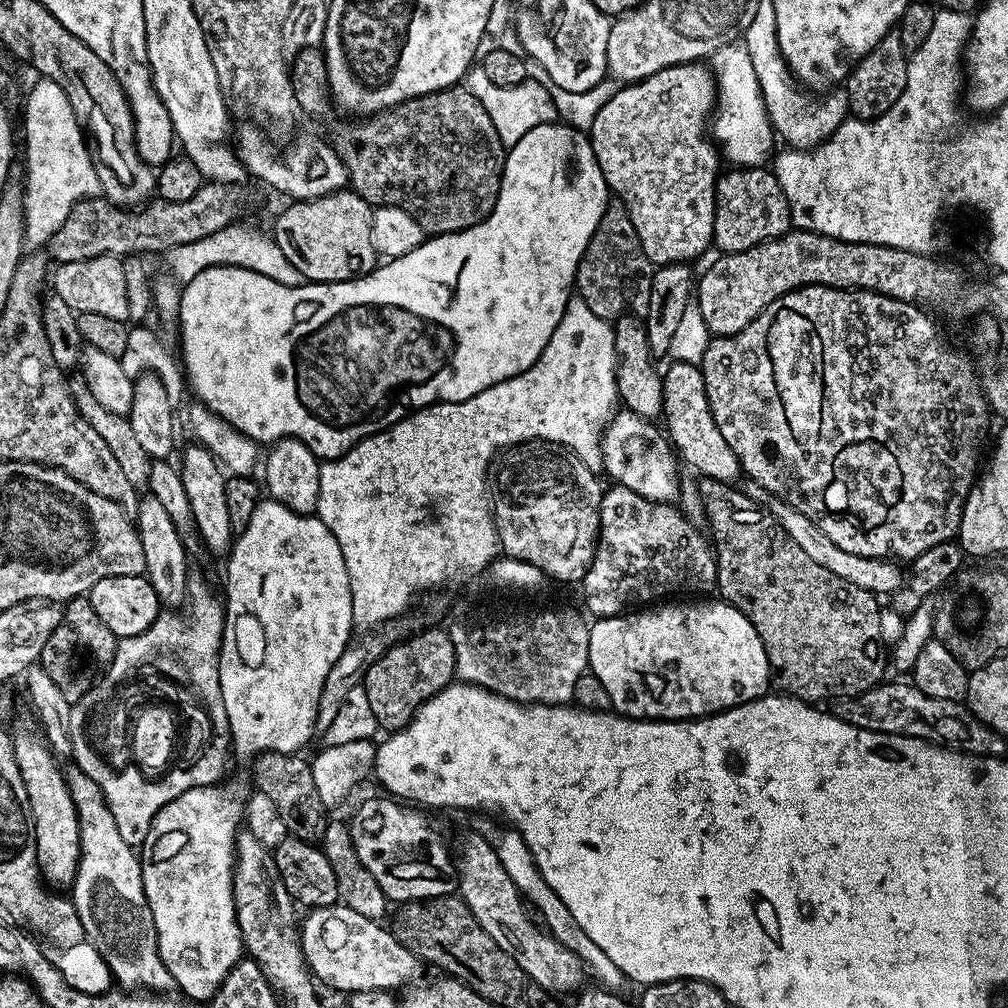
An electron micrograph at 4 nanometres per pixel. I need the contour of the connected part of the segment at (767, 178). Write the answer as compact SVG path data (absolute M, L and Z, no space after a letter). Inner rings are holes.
M764 166L758 168L737 167L735 170L728 171L716 178L716 209L714 210L712 244L720 247L721 253L750 250L754 246L765 244L768 240L777 240L778 237L793 231L792 211L786 202L786 194L782 194L782 186L778 182L775 172Z

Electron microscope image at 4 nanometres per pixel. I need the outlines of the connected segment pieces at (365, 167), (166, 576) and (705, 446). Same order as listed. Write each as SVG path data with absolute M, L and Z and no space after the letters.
M453 86L451 88L443 88L437 92L431 92L425 96L415 96L406 102L402 102L398 106L388 108L384 112L378 112L374 116L357 119L356 124L344 124L336 132L336 137L331 137L330 143L335 148L338 158L342 160L342 166L346 166L346 174L348 175L348 183L351 191L357 192L367 204L373 206L394 206L406 210L406 214L410 214L418 222L418 226L422 226L422 230L426 234L432 236L441 236L447 232L461 233L468 231L469 228L483 222L494 210L494 206L498 202L498 194L502 186L502 174L504 173L504 157L506 155L506 147L502 139L499 138L494 123L490 120L490 115L486 112L486 107L482 106L482 102L465 86Z
M151 494L139 497L134 513L134 523L136 532L142 542L144 570L148 580L158 594L161 605L172 610L179 609L179 604L181 607L188 595L188 582L190 579L190 573L188 573L187 568L189 553L184 546L183 535L178 532L174 522L170 522L170 514L166 514L166 509L162 507L162 502L158 502L158 498Z
M681 360L669 363L669 365L669 368L665 367L662 372L664 378L664 385L662 386L662 402L664 403L662 420L668 423L666 435L677 457L683 463L685 460L694 471L701 472L699 474L701 477L709 480L736 482L736 479L741 479L742 469L738 458L734 454L734 450L730 450L729 444L726 443L726 438L722 438L722 434L718 430L718 422L714 422L714 414L710 410L710 402L706 398L706 382L699 367Z

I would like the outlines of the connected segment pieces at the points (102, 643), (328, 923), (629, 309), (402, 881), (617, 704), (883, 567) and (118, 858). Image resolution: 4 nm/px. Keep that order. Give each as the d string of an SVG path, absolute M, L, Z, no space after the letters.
M77 598L63 605L61 621L50 634L45 648L41 652L39 663L54 680L54 684L62 690L68 701L81 700L92 687L98 677L110 666L116 653L118 637L112 633L110 626L94 614L94 606L87 598Z
M339 902L325 908L313 908L307 915L305 920L303 917L302 927L299 929L300 944L304 948L304 962L308 966L309 973L321 985L324 983L328 988L337 988L344 994L351 994L375 988L400 990L417 979L416 971L422 968L422 961L413 952L406 950L406 946L402 946L402 942L398 942L396 935L381 921L366 918Z
M612 202L609 203L608 209L606 209L602 214L602 222L598 222L598 230L594 230L594 234L590 238L590 242L586 246L586 250L582 254L582 258L578 262L574 292L579 299L586 302L586 306L590 306L590 310L594 310L594 314L598 314L598 318L602 318L603 320L615 322L622 316L638 316L643 318L648 315L648 307L650 306L650 286L652 285L653 271L653 262L650 258L646 258L646 254L642 250L642 242L638 238L638 230L634 230L634 222L630 222L630 214L624 209L623 204L619 202Z
M392 798L384 800L368 800L350 819L354 850L358 850L358 858L362 858L362 866L374 874L374 882L382 886L385 896L392 902L425 900L431 896L447 896L458 888L458 868L454 856L448 853L448 844L440 837L440 832L412 806L405 806Z
M660 602L655 606L644 606L639 610L628 610L619 616L606 616L591 621L588 630L588 666L589 669L606 686L606 694L610 694L612 708L619 715L633 720L694 720L702 716L711 716L724 712L728 708L736 708L751 700L758 700L765 695L770 684L768 659L762 646L762 638L758 638L758 630L744 617L733 604L715 602L716 604L676 604L680 602Z
M776 502L773 505L771 505L770 511L780 521L780 525L788 531L788 536L794 538L794 542L798 542L798 546L802 546L802 550L806 550L806 554L810 554L810 558L814 558L814 562L818 562L818 566L826 566L826 570L830 570L830 574L838 574L838 578L846 578L846 582L873 594L881 594L880 592L891 594L901 585L902 570L900 572L899 563L888 558L875 560L869 556L846 554L846 550L842 550L834 542L830 542L830 538L826 538L822 534L822 530L818 530L818 526L813 520L806 518L786 503Z
M79 770L69 771L66 779L80 823L80 865L70 885L70 899L78 910L78 918L82 918L84 939L105 960L121 989L171 993L176 988L176 980L168 973L156 945L156 927L144 893L137 849L118 834L114 814L110 814L96 783Z

